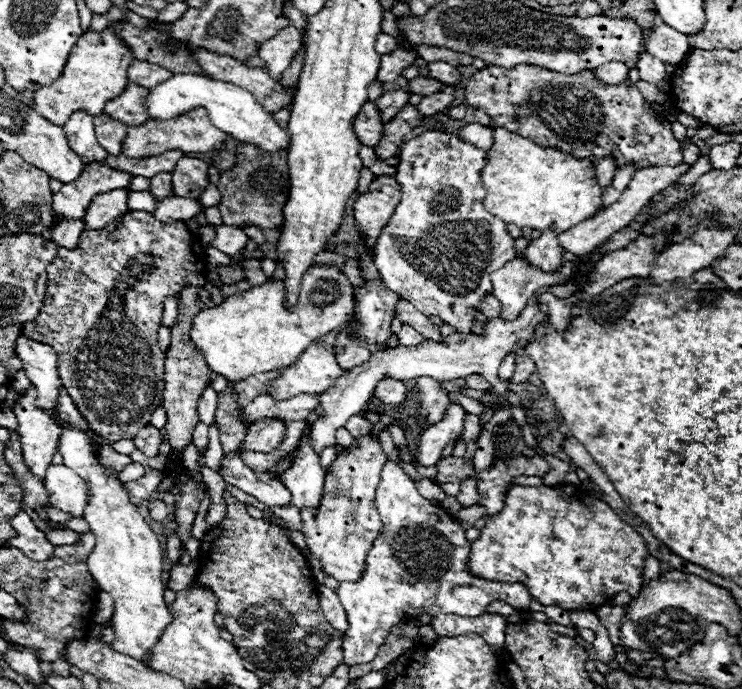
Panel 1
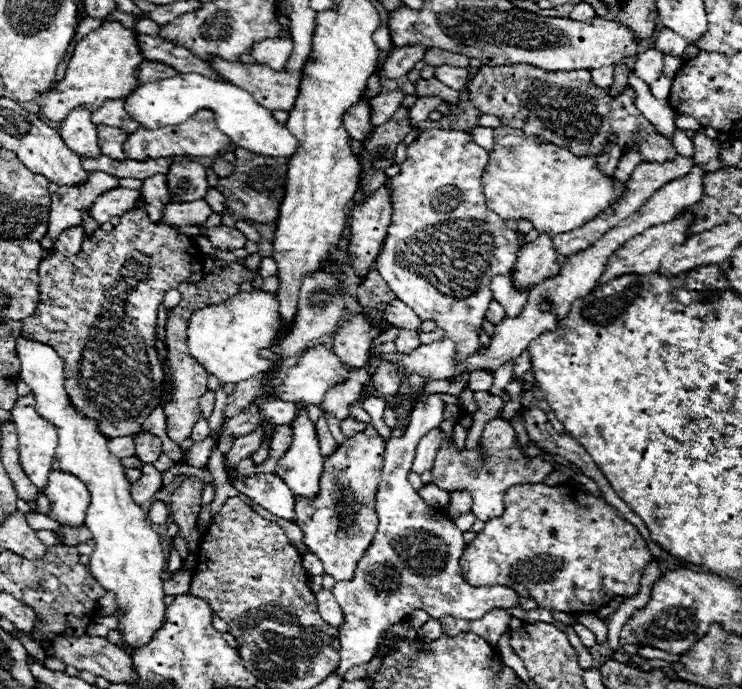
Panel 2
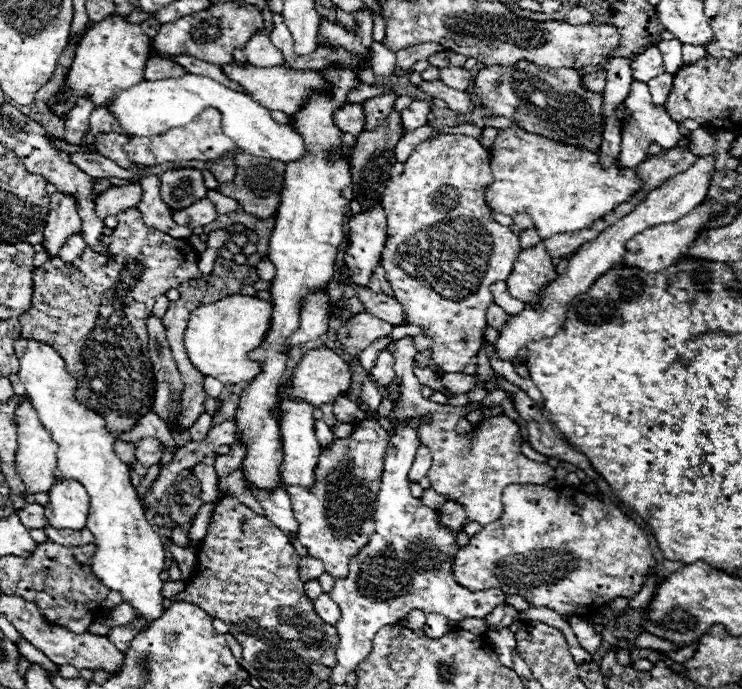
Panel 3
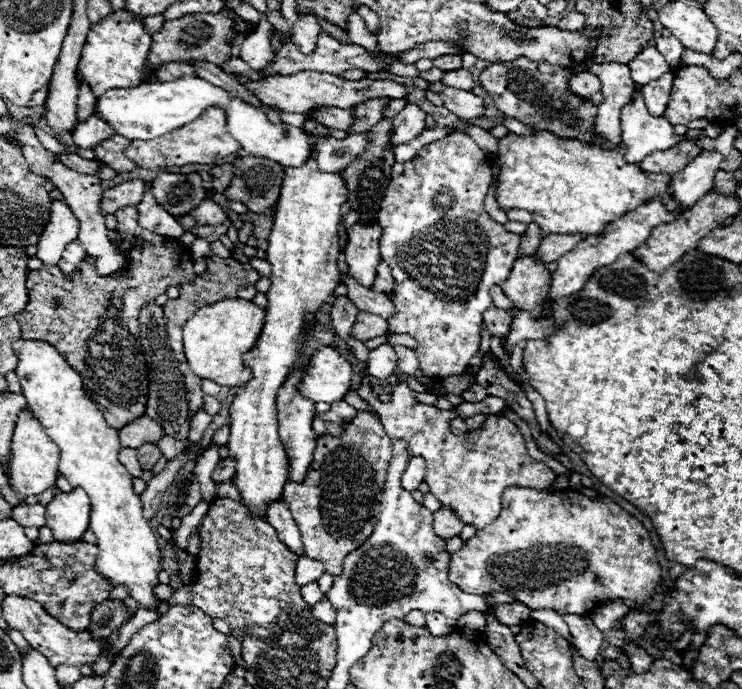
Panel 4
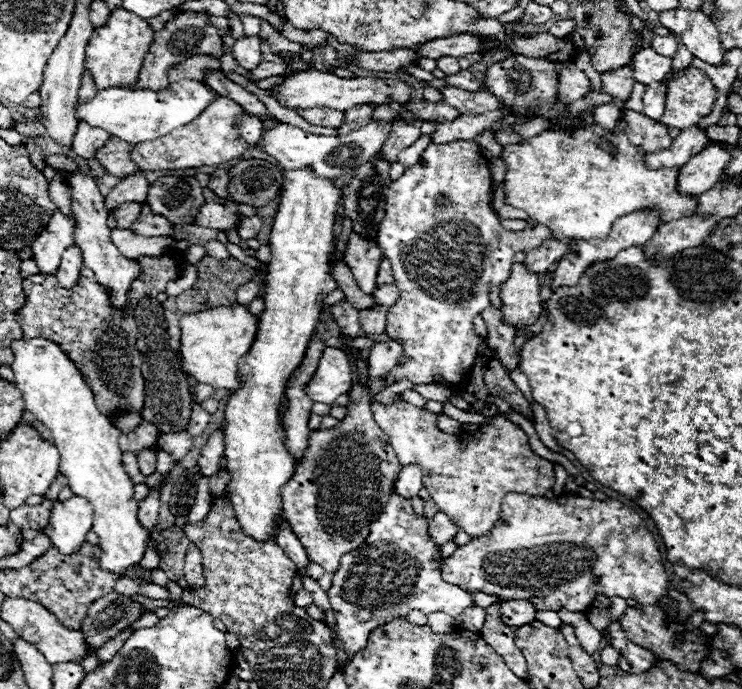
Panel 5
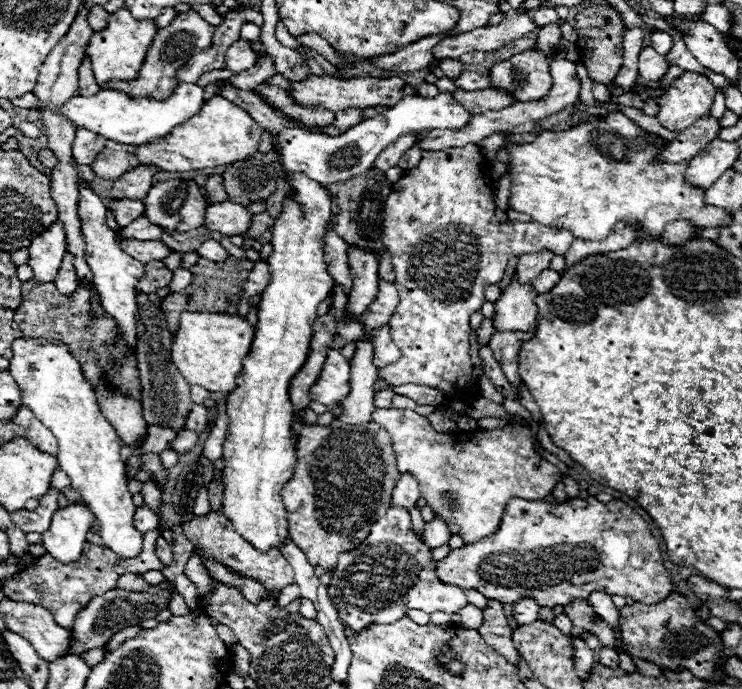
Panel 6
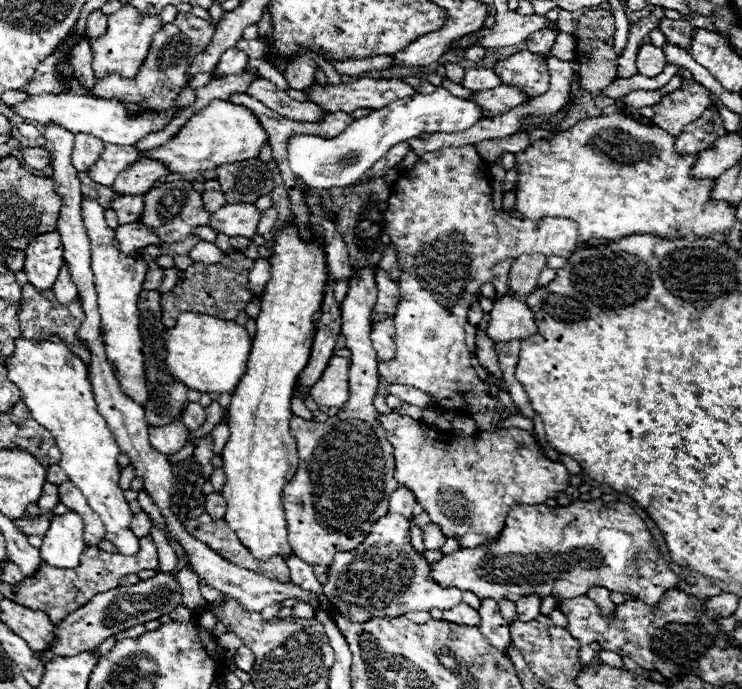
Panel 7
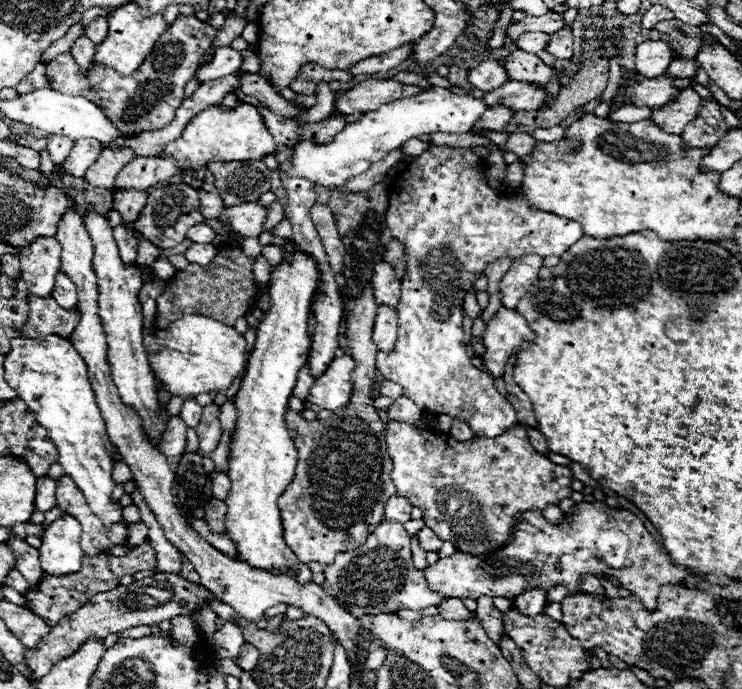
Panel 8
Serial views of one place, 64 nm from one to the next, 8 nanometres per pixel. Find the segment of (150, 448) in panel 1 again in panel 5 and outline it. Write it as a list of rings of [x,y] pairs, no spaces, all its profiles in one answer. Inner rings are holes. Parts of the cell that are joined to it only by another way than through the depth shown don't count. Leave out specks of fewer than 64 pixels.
[[[142,450],[138,456],[138,468],[142,476],[150,476],[156,472],[156,452]]]

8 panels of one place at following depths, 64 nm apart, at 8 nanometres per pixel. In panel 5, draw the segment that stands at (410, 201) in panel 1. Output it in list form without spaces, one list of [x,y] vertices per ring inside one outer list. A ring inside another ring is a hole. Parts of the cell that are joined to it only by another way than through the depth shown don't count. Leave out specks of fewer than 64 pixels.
[[[450,142],[444,146],[430,144],[422,152],[420,162],[406,168],[404,174],[390,184],[384,206],[386,214],[380,222],[378,246],[392,264],[394,284],[400,290],[400,298],[388,312],[386,334],[394,338],[408,356],[406,364],[398,364],[386,374],[390,382],[406,378],[414,384],[462,384],[474,364],[474,354],[480,344],[472,320],[490,306],[490,288],[506,282],[516,252],[536,250],[548,238],[554,238],[554,234],[540,224],[526,226],[520,232],[506,230],[490,208],[490,186],[488,160],[482,156],[476,142]]]

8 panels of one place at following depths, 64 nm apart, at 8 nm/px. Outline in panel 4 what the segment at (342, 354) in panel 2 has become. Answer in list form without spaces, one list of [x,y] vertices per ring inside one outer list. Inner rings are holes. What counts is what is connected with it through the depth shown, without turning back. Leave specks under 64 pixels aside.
[[[358,312],[354,328],[352,328],[352,336],[362,340],[370,340],[370,338],[378,338],[378,336],[386,336],[388,334],[388,322],[384,318],[380,318],[378,314],[368,314],[368,312]]]

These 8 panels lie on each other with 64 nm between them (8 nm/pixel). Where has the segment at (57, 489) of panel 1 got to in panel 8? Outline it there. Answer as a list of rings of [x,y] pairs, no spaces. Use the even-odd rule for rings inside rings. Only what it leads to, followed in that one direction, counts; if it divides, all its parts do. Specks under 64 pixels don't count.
[[[62,516],[54,520],[42,536],[40,562],[46,574],[74,574],[82,568],[82,548],[80,548],[80,522],[72,516]]]

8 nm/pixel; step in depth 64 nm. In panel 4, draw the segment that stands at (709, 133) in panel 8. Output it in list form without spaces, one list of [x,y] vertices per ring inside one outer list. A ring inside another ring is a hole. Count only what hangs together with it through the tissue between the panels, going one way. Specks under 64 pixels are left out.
[[[684,136],[680,144],[672,146],[672,150],[660,150],[656,154],[650,154],[640,162],[644,172],[666,172],[666,174],[676,174],[680,172],[686,164],[690,164],[696,156],[700,154],[700,146],[694,138]]]

